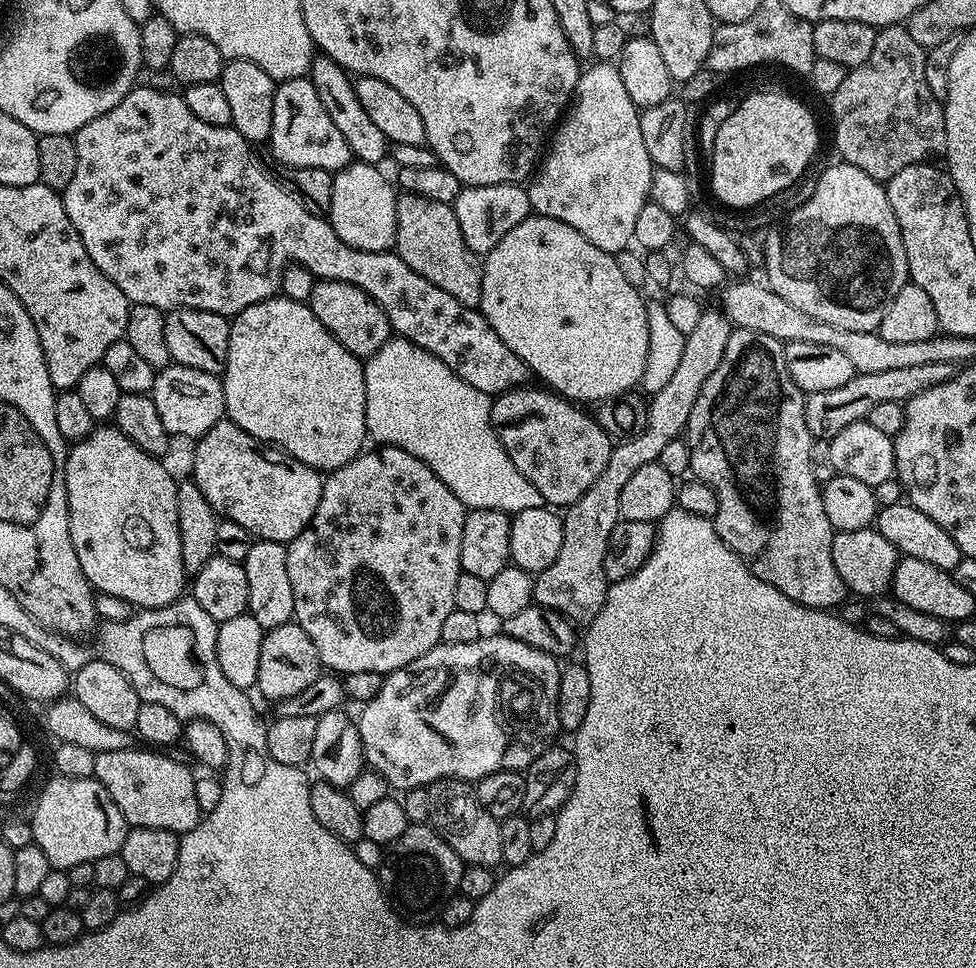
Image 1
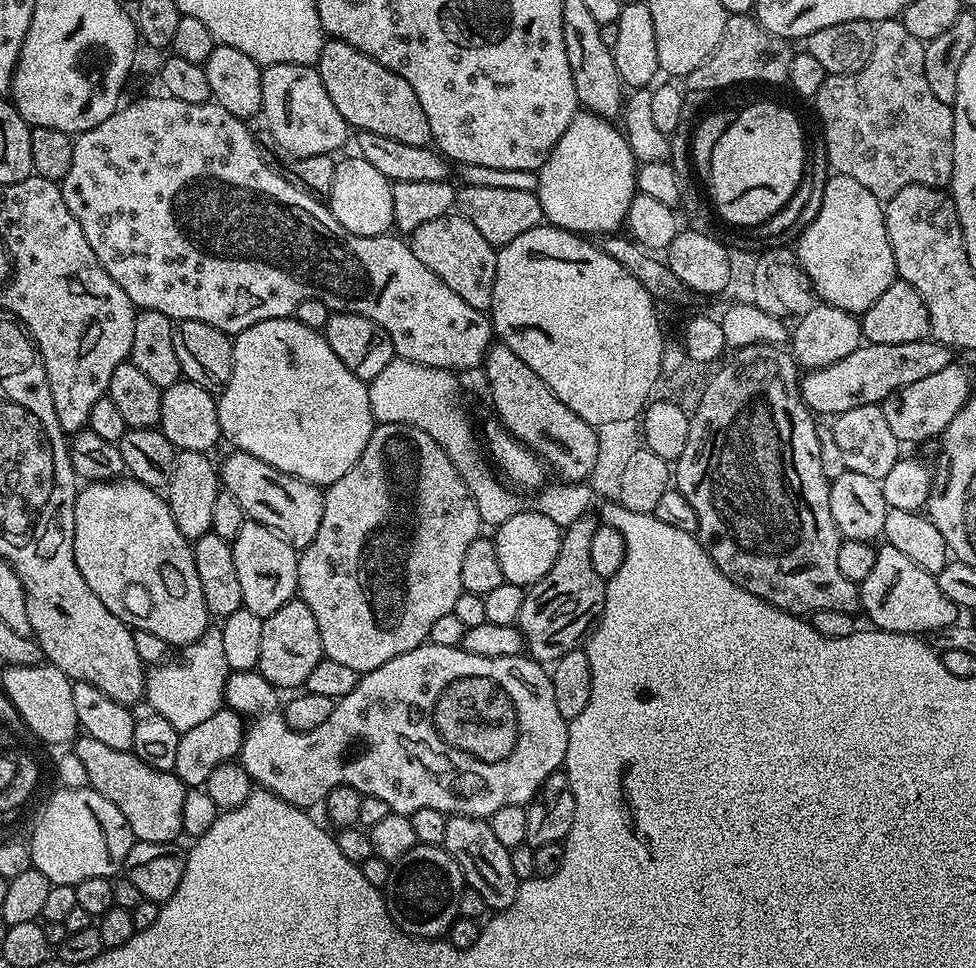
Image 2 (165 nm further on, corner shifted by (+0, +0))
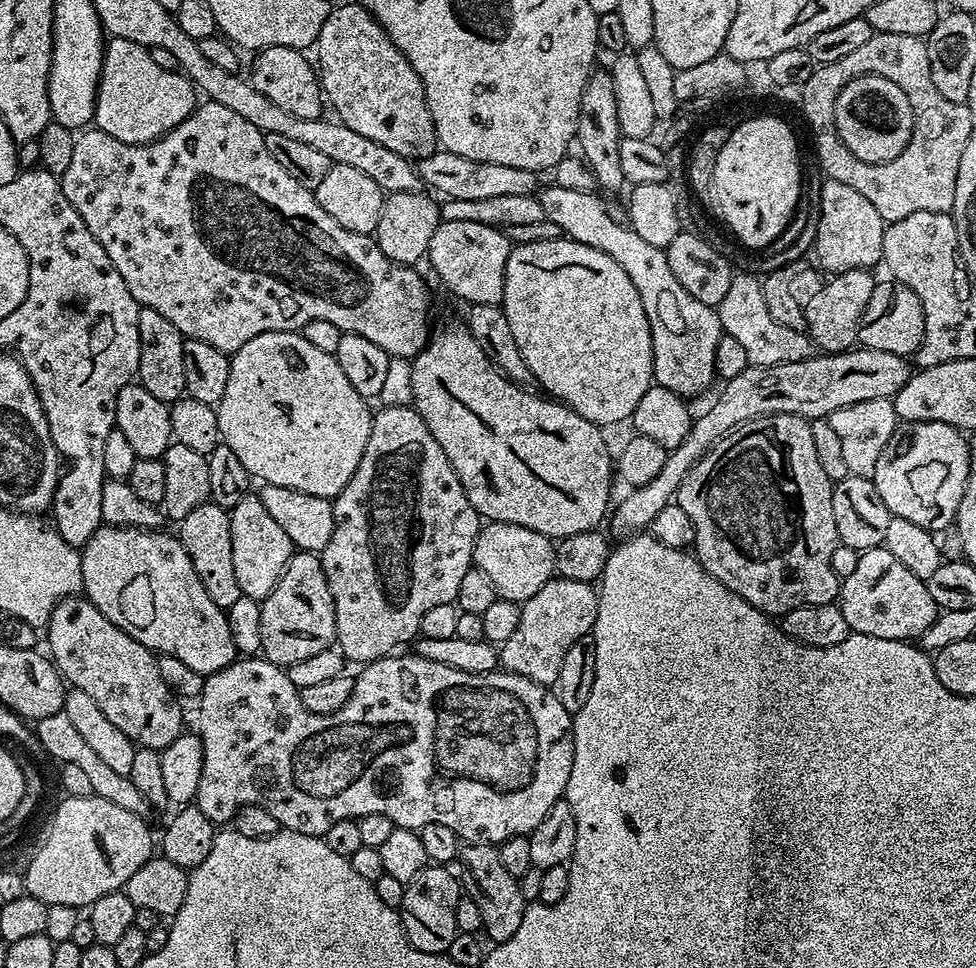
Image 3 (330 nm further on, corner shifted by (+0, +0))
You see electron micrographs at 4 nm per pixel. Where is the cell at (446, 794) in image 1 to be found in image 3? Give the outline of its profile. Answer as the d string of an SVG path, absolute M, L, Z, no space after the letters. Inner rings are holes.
M469 843L463 849L463 860L464 872L468 875L466 892L478 904L479 913L482 914L483 935L489 941L492 939L493 945L505 944L507 940L514 938L514 934L518 934L518 926L522 923L522 914L526 907L519 879L506 870L499 847L495 844Z

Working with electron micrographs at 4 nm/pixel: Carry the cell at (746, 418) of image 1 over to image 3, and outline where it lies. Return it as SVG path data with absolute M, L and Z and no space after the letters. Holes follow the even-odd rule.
M778 413L771 416L760 416L754 420L746 421L738 425L732 431L726 433L717 441L707 453L689 470L677 489L674 497L675 503L680 504L694 524L694 555L700 564L711 576L718 578L734 594L738 594L750 606L754 606L760 612L773 618L781 618L788 611L799 607L822 606L833 603L840 594L841 577L834 574L834 568L830 566L830 558L834 558L834 550L840 539L838 530L834 526L834 506L832 505L833 482L822 470L818 462L818 453L815 450L814 435L811 434L809 421L802 417L791 416L786 413Z

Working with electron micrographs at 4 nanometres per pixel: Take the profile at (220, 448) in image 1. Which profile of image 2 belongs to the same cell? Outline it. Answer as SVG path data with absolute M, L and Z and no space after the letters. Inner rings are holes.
M239 450L229 453L224 465L221 463L218 468L220 482L225 491L238 498L245 517L272 528L293 548L305 548L314 538L314 534L318 534L318 522L322 522L323 491L317 485L262 462L262 458L254 458L254 454Z

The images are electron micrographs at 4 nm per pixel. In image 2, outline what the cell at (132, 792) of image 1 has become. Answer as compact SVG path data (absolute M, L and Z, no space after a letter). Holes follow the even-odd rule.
M83 734L77 735L74 750L86 769L88 787L122 810L122 818L126 818L136 840L171 844L177 839L176 835L179 837L183 833L182 802L186 802L188 788L177 778L175 771L154 769L132 750L119 752L98 742L98 738Z

